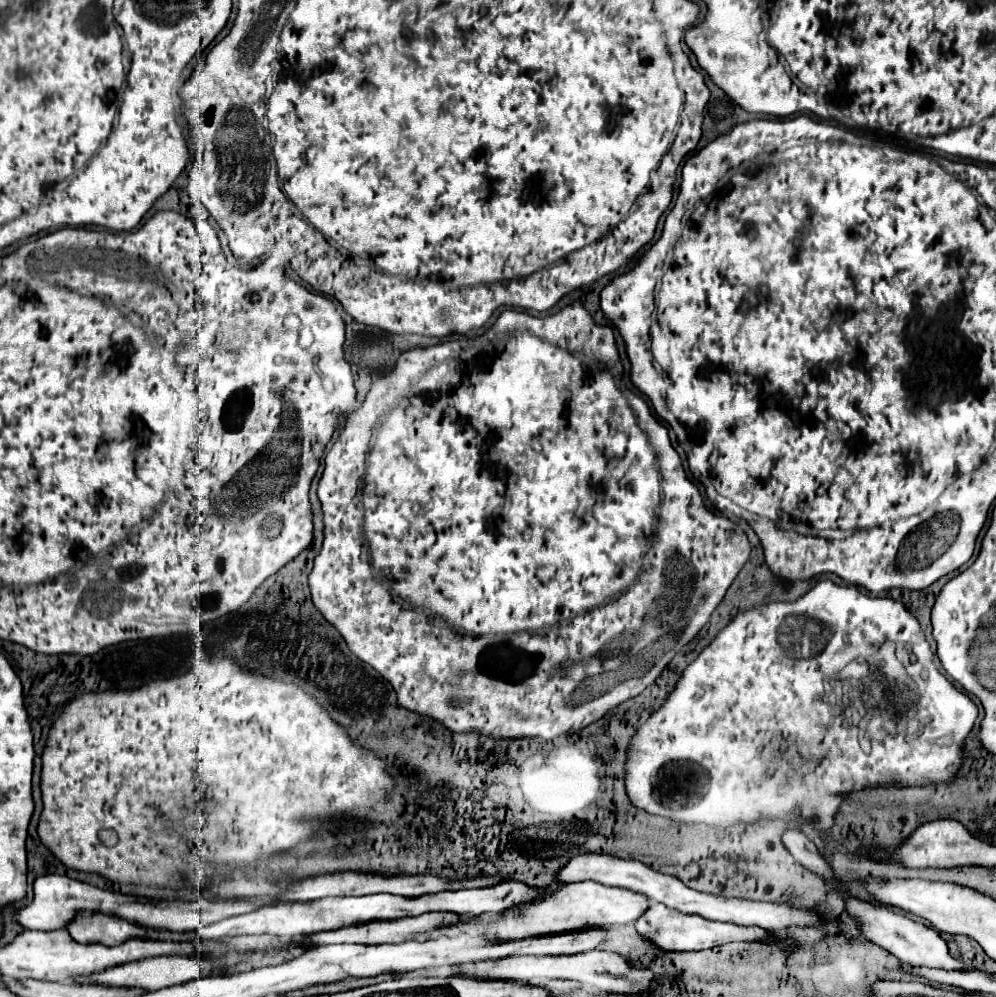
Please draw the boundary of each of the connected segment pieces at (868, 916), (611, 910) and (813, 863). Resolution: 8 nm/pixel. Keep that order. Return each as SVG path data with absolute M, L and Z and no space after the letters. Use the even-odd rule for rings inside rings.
M849 898L847 900L847 912L849 916L853 916L855 920L861 922L861 932L867 940L879 944L881 948L889 950L891 954L895 954L901 962L909 964L909 966L923 966L923 968L941 968L941 970L949 970L949 972L967 972L973 970L971 966L967 966L965 962L953 958L949 954L949 948L945 944L945 940L937 934L935 928L927 928L919 922L913 922L897 912L893 912L891 908L877 908L871 906L869 902L857 900L857 898Z
M593 880L575 882L575 884L563 884L557 892L539 898L535 904L527 904L527 908L515 912L509 918L503 918L495 924L457 924L441 928L433 934L437 936L455 936L457 932L485 932L495 934L503 940L517 940L527 936L539 936L539 934L555 934L555 932L579 932L579 930L605 930L613 924L627 924L639 920L643 912L649 908L649 900L645 896L639 896L639 892L631 892L627 888L615 888L597 884Z
M785 830L781 834L781 840L783 840L785 848L795 856L795 860L801 862L805 868L813 870L815 874L823 876L825 880L833 878L827 862L819 856L815 844L803 832L799 832L799 830Z

